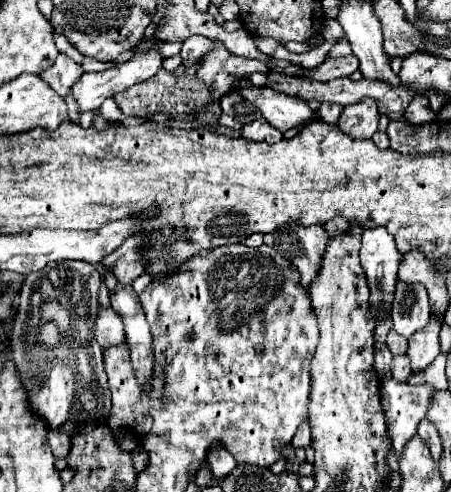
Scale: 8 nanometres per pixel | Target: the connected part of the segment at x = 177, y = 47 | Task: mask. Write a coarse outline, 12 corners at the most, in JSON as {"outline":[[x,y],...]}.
{"outline":[[157,41],[164,58],[179,54],[184,41]]}

